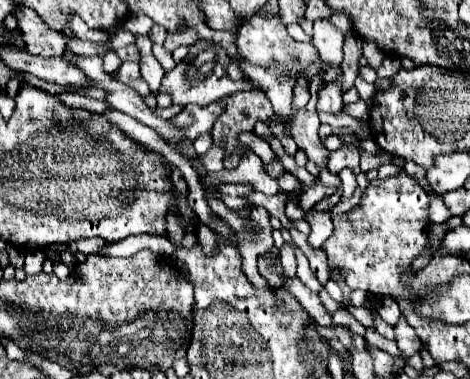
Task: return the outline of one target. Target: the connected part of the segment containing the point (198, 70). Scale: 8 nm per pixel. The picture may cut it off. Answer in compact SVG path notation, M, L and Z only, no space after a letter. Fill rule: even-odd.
M198 42L196 46L190 48L188 56L184 60L180 60L176 64L176 68L172 68L170 72L164 74L162 84L160 84L160 94L166 92L172 98L172 104L178 106L186 106L186 104L198 104L198 106L206 106L210 102L216 102L218 98L226 96L228 92L238 92L238 88L254 88L252 82L246 84L238 84L238 82L230 82L222 70L222 66L226 64L228 54L224 48L214 46L210 42Z

